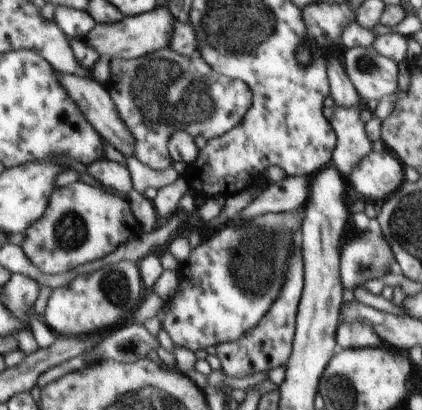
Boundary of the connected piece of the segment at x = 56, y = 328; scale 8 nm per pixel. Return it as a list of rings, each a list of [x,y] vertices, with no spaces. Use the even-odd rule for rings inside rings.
[[[119,261],[102,267],[92,274],[76,276],[67,286],[58,286],[48,298],[41,320],[54,334],[82,336],[110,328],[132,314],[142,300],[142,280],[133,261]]]

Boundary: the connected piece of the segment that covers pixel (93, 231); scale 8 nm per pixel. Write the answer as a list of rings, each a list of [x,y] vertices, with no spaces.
[[[74,180],[67,186],[56,186],[42,218],[27,228],[21,247],[42,273],[58,276],[72,272],[72,268],[96,264],[96,260],[114,252],[128,240],[140,238],[140,234],[140,224],[136,222],[126,199],[122,200],[102,188]]]

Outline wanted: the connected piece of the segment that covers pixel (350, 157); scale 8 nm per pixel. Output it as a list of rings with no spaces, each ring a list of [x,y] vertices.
[[[338,107],[334,119],[329,119],[337,134],[337,145],[332,153],[334,167],[348,176],[356,170],[357,164],[373,150],[373,143],[367,137],[365,124],[360,120],[358,107]]]

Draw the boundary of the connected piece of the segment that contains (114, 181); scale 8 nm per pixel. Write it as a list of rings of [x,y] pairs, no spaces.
[[[100,159],[89,164],[87,170],[100,184],[118,192],[128,193],[133,189],[130,171],[115,161]]]

